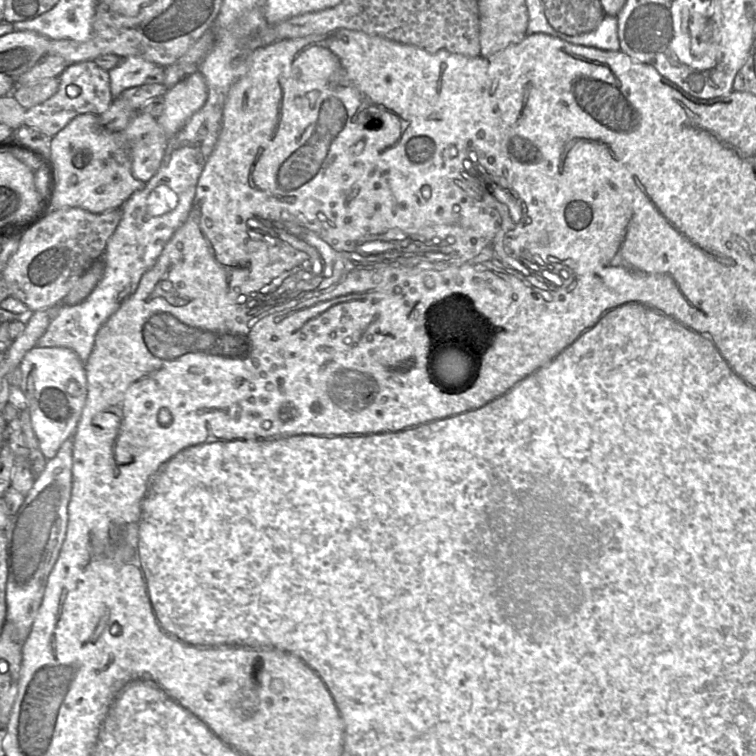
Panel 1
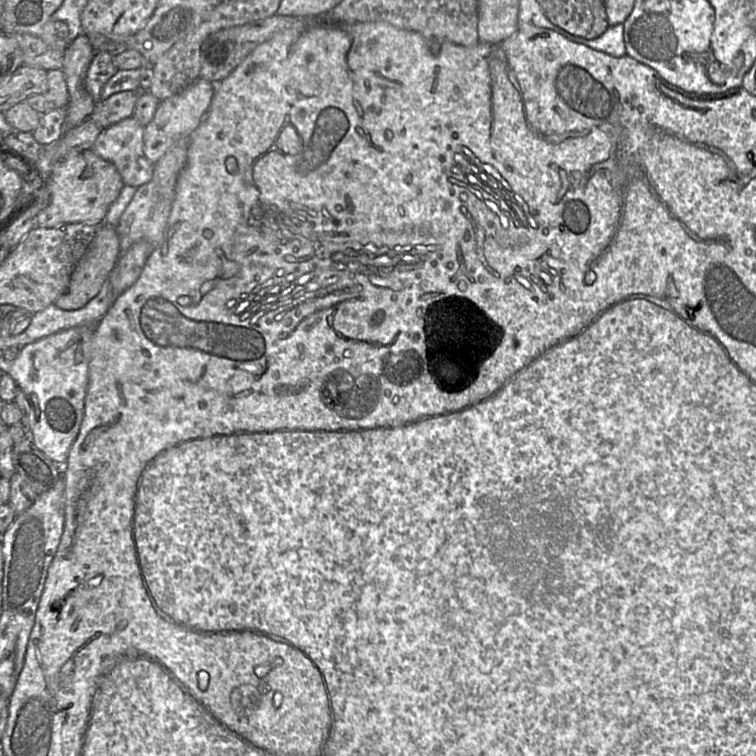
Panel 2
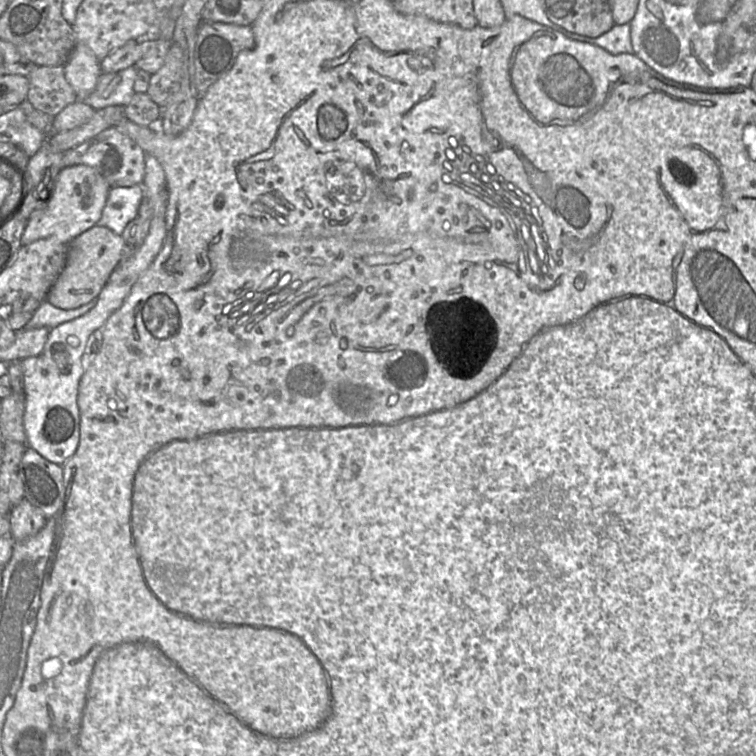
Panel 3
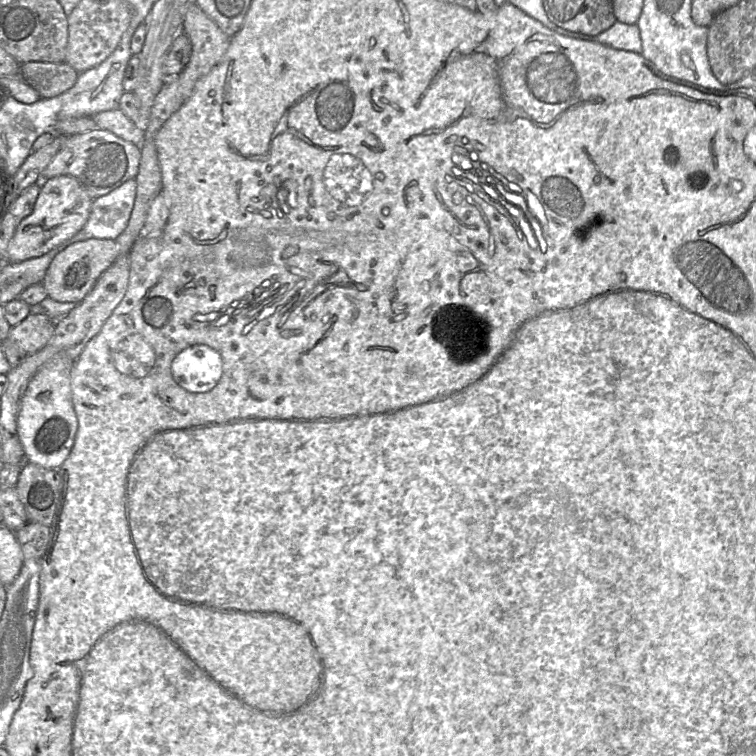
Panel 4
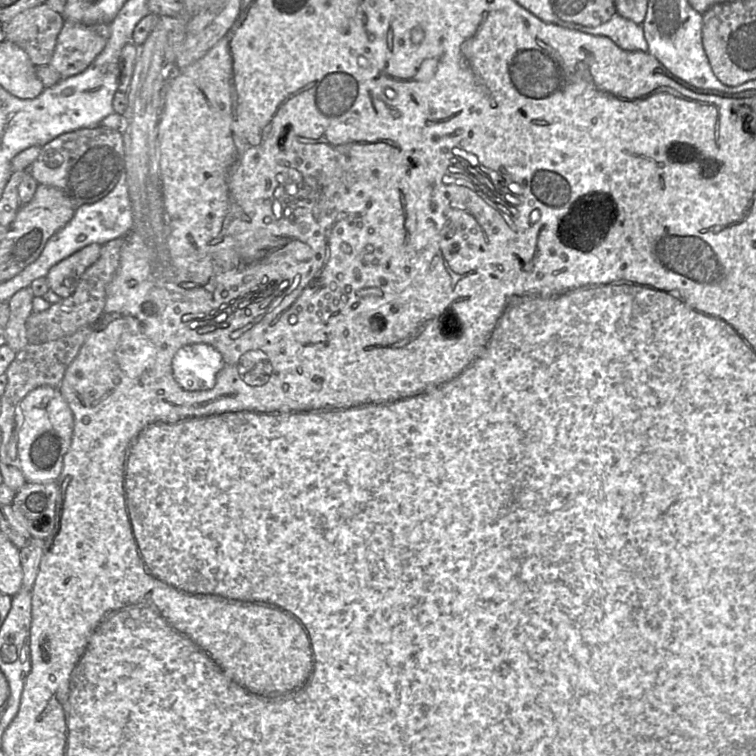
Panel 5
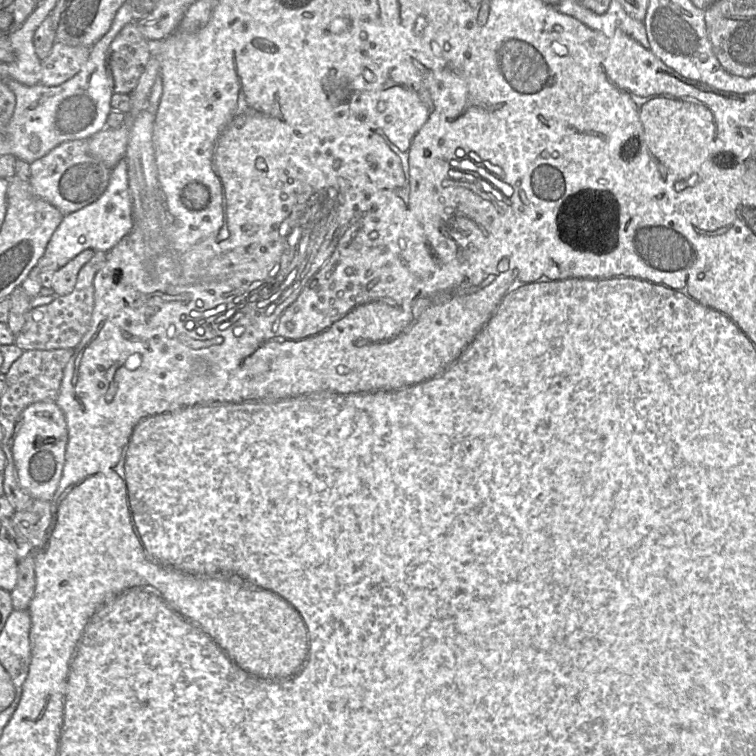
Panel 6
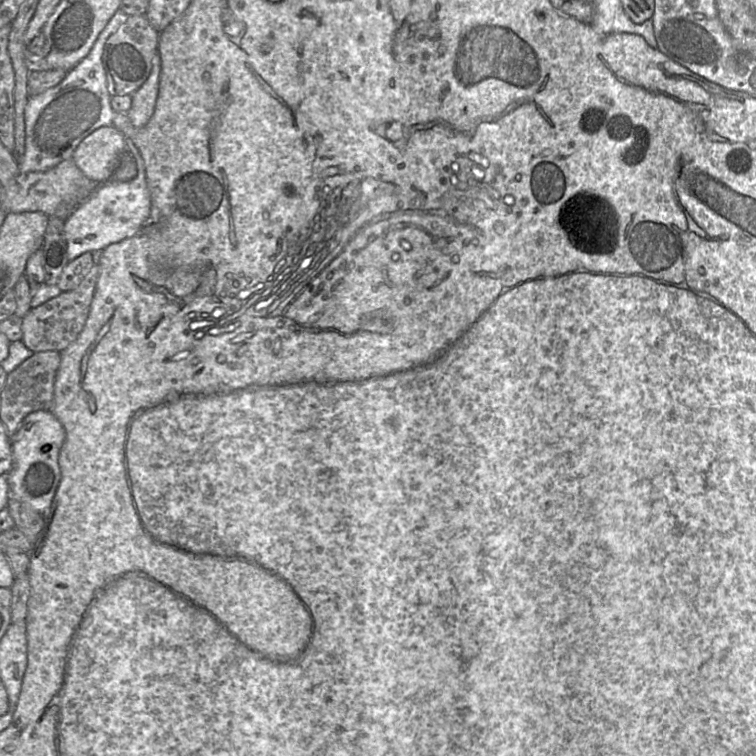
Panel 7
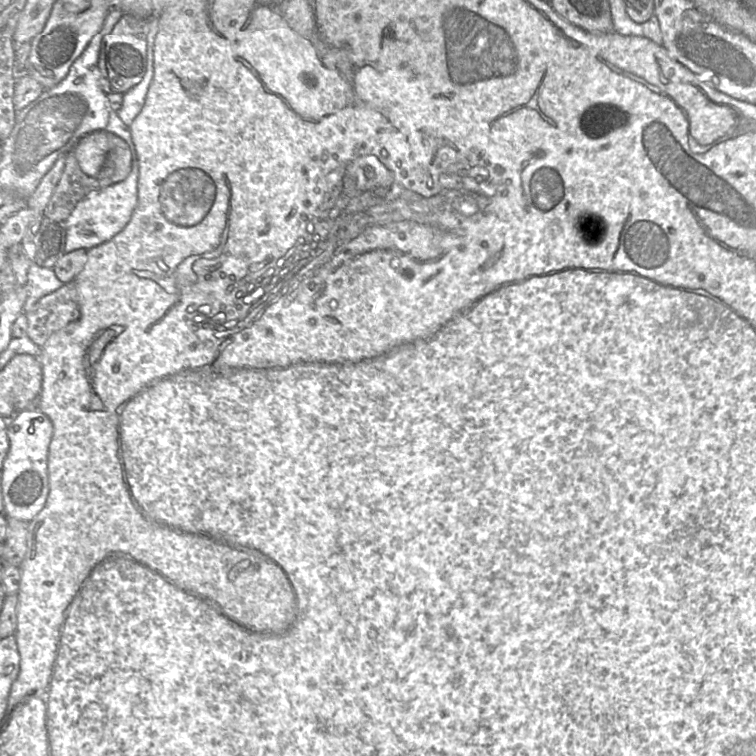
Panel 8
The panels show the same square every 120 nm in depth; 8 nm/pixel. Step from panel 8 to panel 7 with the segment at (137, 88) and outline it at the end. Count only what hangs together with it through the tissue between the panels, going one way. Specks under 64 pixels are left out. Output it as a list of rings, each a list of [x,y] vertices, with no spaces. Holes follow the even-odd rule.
[[[156,51],[152,59],[152,67],[146,81],[132,94],[132,104],[126,113],[136,128],[144,127],[154,113],[159,90],[161,60]]]

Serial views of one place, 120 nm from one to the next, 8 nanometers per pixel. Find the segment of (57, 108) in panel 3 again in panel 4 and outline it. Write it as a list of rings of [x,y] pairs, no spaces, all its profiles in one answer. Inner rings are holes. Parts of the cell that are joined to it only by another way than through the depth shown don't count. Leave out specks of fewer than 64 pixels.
[[[27,62],[20,66],[21,78],[43,99],[59,96],[72,88],[78,74],[65,62]]]

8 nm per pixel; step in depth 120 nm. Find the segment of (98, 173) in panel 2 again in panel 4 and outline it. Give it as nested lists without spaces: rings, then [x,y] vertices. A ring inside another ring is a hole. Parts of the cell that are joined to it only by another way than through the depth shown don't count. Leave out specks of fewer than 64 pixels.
[[[72,176],[43,179],[34,209],[19,223],[8,245],[10,263],[40,257],[73,237],[86,224],[92,200]]]

